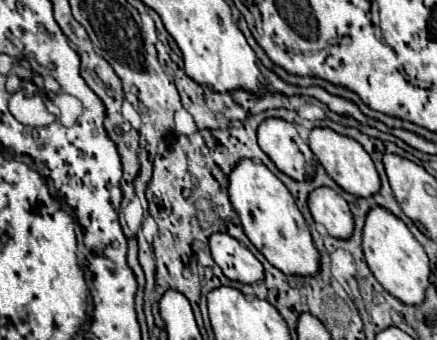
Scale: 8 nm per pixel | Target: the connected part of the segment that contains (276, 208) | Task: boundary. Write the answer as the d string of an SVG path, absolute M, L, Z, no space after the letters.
M239 159L229 173L229 197L249 241L285 275L317 275L319 251L289 189L263 163Z

